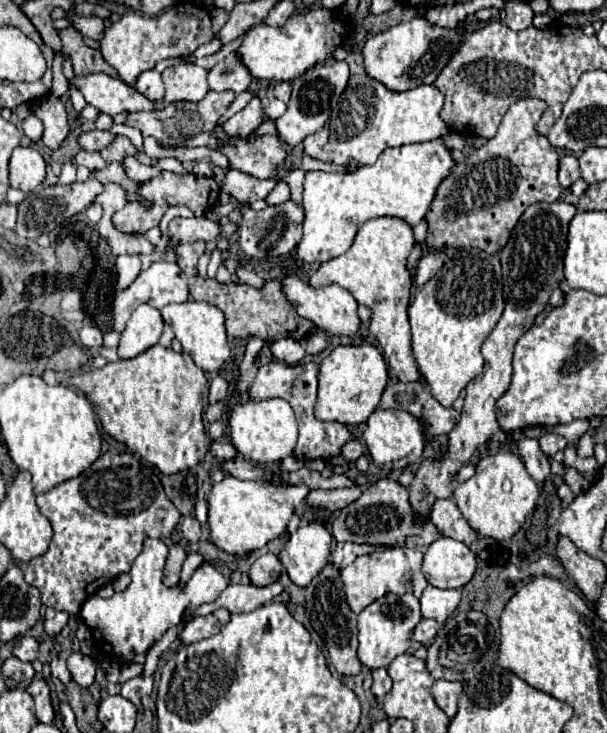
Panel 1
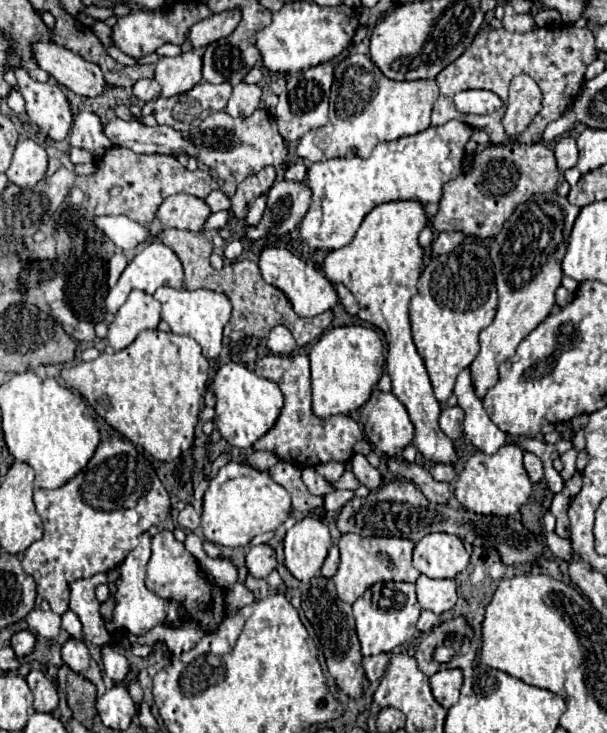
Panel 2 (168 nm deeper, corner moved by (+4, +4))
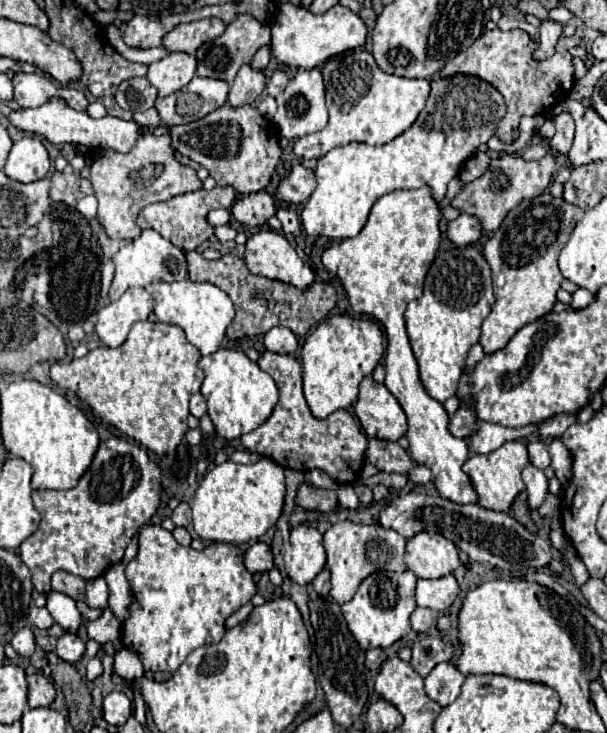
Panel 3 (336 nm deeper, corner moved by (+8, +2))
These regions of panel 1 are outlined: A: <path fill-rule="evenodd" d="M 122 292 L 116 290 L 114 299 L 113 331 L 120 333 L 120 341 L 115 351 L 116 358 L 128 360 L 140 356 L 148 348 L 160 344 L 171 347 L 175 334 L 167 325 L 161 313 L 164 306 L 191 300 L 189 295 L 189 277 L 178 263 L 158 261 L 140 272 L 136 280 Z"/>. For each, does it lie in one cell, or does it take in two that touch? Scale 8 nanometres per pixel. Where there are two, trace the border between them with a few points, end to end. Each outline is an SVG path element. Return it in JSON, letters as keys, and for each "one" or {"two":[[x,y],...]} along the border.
{"A":{"two":[[160,310],[147,303],[140,303],[133,310],[120,333]]}}

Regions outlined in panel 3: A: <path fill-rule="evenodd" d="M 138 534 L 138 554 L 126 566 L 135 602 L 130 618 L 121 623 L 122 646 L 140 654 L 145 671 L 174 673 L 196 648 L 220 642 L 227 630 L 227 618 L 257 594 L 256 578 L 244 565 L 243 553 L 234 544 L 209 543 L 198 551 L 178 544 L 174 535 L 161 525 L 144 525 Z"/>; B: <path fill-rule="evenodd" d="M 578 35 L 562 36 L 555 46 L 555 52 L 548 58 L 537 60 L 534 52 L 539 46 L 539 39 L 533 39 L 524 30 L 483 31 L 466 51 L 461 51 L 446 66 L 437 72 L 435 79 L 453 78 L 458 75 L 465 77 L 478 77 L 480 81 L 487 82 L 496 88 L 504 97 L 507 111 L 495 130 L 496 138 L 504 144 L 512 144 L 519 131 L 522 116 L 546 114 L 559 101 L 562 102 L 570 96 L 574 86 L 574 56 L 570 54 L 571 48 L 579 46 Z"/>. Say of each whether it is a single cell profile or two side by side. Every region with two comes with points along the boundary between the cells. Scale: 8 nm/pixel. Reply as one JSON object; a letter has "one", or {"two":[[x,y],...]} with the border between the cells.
{"A":"one","B":"one"}

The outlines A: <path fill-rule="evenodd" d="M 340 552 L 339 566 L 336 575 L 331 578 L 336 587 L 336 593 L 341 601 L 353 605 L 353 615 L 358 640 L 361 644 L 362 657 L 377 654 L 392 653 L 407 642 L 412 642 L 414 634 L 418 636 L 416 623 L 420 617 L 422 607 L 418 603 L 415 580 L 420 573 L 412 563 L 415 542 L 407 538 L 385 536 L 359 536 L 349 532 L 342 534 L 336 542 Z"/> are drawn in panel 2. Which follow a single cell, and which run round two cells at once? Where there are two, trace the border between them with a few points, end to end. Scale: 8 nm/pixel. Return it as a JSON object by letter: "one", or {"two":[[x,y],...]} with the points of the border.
{"A":{"two":[[414,583],[410,581],[378,581],[370,585],[353,602],[353,605]]}}

